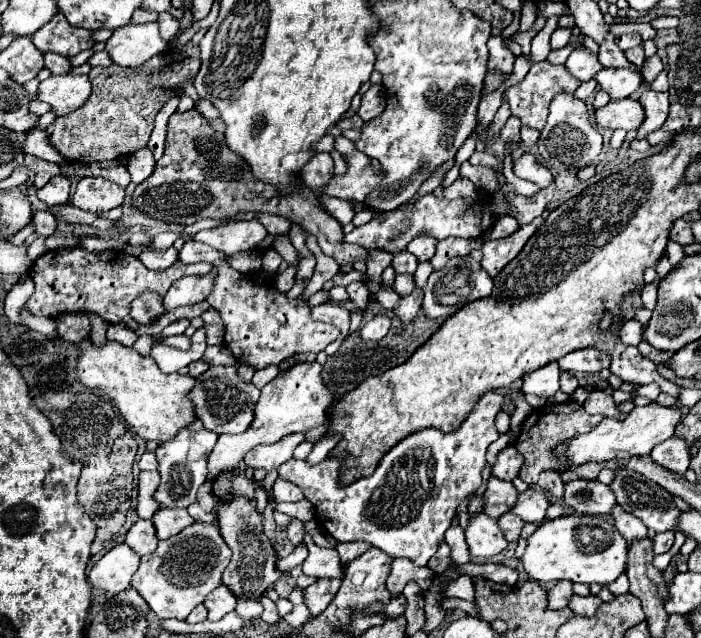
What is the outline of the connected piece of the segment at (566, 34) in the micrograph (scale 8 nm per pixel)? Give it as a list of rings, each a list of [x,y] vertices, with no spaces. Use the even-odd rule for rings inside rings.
[[[558,28],[554,34],[552,34],[552,48],[556,50],[556,48],[564,48],[566,44],[568,44],[568,40],[570,40],[570,30],[568,28]]]

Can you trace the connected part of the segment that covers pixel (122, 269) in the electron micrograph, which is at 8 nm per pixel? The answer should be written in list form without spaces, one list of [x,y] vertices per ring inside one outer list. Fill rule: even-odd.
[[[80,246],[72,248],[56,248],[48,250],[42,254],[38,260],[32,262],[28,276],[34,282],[34,294],[26,302],[26,310],[34,316],[44,316],[44,318],[56,318],[60,314],[70,314],[70,312],[82,312],[82,314],[98,314],[102,320],[108,324],[124,324],[130,330],[134,330],[138,336],[144,334],[160,334],[162,328],[168,324],[180,320],[180,318],[196,318],[202,312],[206,312],[210,306],[208,302],[196,302],[190,306],[180,306],[176,310],[166,312],[160,320],[156,320],[152,326],[140,326],[134,322],[128,314],[130,302],[144,290],[154,290],[160,296],[168,292],[168,288],[182,276],[204,276],[212,270],[212,264],[206,262],[196,262],[196,264],[182,264],[176,260],[170,268],[166,270],[148,270],[138,258],[120,252],[120,250],[106,250],[106,252],[88,252]]]

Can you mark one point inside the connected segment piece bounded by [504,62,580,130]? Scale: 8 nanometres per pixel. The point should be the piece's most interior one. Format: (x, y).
(529, 100)

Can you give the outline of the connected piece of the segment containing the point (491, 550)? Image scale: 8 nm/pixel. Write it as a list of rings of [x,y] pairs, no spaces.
[[[484,514],[470,518],[470,524],[466,528],[466,542],[470,556],[474,558],[490,558],[494,554],[500,554],[508,546],[508,540],[500,532],[496,520]]]

